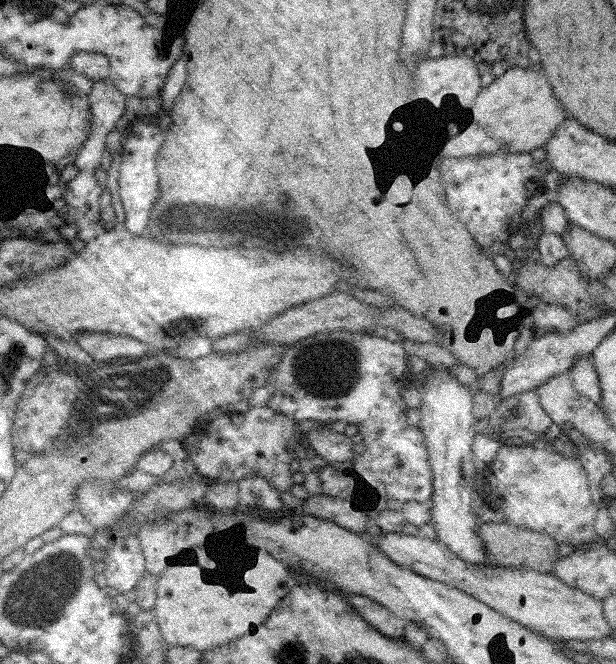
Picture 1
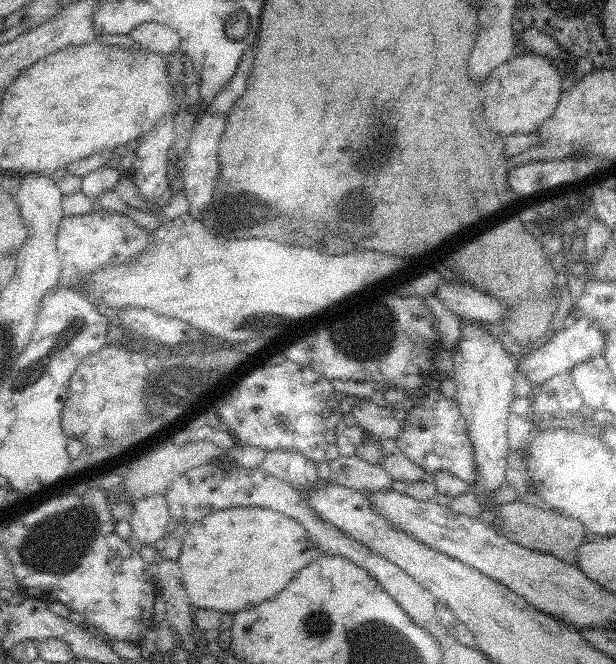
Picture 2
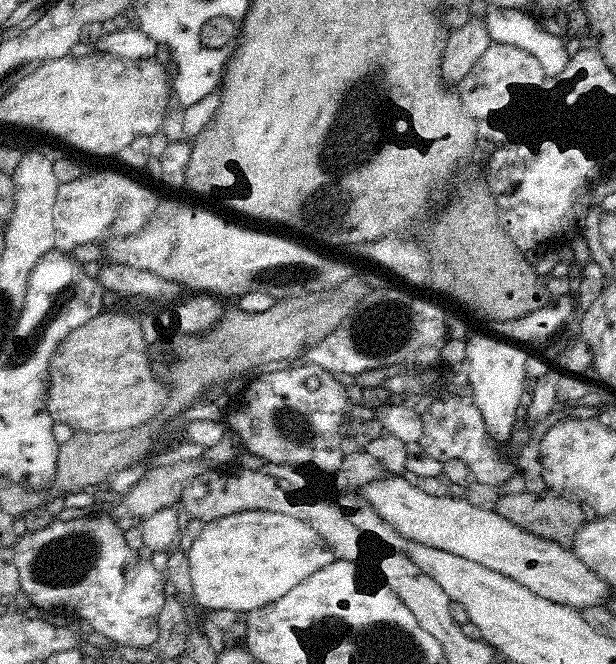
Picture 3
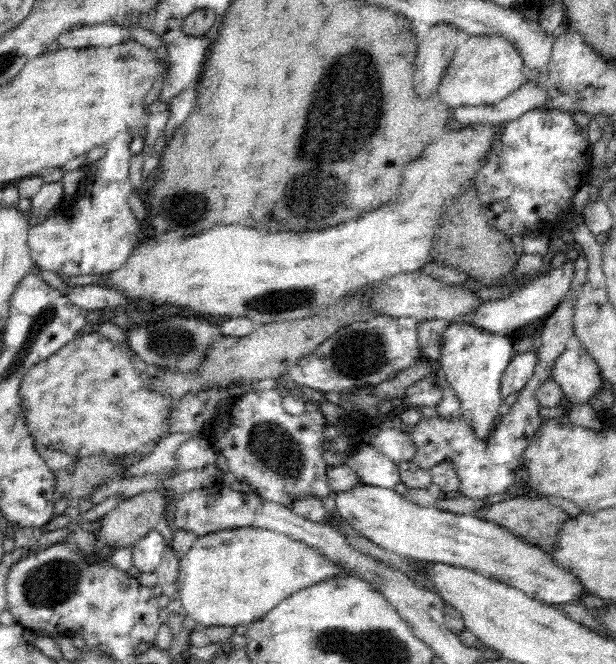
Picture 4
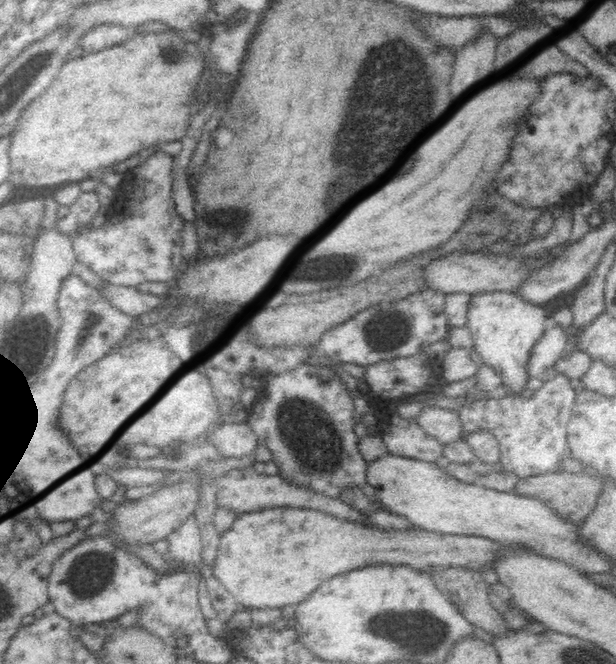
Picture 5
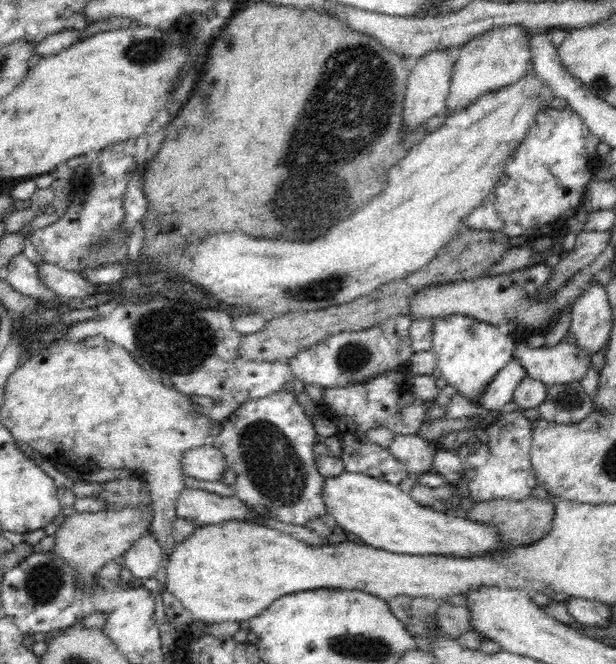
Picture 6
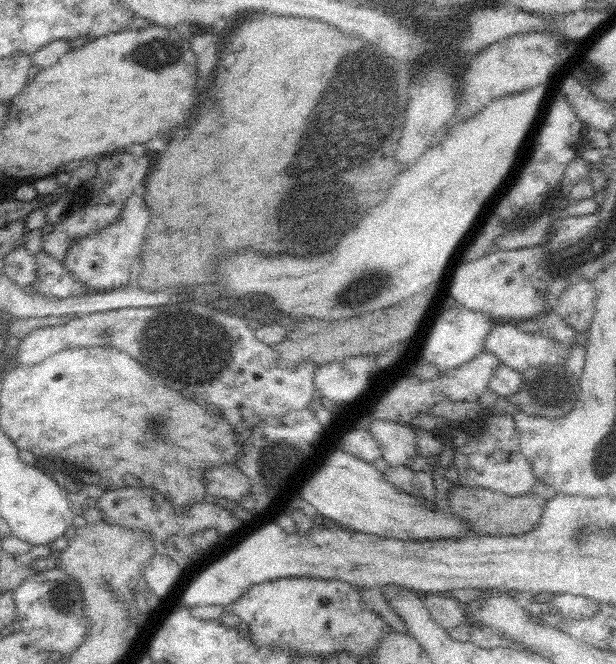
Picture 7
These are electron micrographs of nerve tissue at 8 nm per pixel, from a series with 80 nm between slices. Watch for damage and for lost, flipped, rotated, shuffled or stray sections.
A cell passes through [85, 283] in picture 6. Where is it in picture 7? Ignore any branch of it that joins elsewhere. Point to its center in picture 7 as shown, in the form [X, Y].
[53, 280]

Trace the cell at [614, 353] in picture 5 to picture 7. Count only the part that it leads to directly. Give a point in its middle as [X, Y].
[514, 348]

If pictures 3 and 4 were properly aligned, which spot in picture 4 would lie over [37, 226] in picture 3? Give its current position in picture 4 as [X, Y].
[12, 260]

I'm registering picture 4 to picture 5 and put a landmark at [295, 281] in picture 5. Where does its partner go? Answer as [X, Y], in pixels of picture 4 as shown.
[271, 309]

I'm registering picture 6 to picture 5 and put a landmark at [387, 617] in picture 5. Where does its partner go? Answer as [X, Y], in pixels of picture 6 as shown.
[340, 635]

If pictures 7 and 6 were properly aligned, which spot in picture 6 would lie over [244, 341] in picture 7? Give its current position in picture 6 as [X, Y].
[229, 330]

